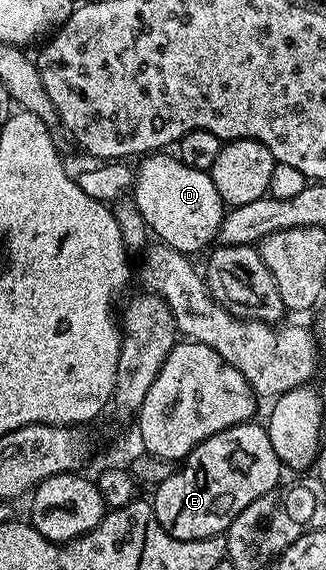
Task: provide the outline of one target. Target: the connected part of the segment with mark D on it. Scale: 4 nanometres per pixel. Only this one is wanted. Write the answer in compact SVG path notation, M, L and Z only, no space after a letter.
M161 150L146 155L136 165L131 203L143 214L143 222L160 243L186 254L204 253L217 240L217 231L227 211L208 172L195 170L176 155Z

